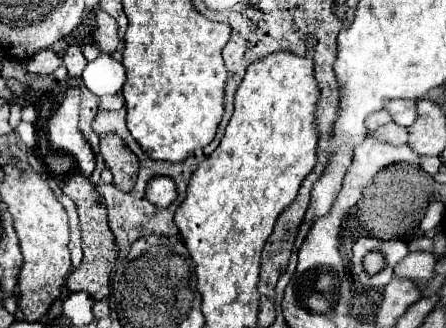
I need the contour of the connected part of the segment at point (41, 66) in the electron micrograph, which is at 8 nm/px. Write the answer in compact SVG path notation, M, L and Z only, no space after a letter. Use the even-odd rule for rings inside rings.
M51 49L37 51L37 53L29 59L29 71L31 71L31 73L39 73L39 75L49 75L49 73L53 73L59 65L61 65L61 57L59 57L57 53L53 53Z

